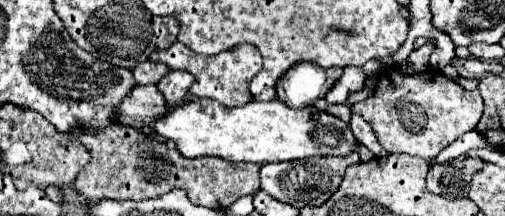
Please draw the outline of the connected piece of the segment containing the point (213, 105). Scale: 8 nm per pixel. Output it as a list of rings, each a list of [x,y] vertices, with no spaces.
[[[196,98],[192,102],[180,104],[170,110],[168,116],[158,118],[152,126],[160,136],[170,138],[176,142],[176,148],[186,158],[196,156],[218,156],[230,162],[286,162],[286,160],[302,160],[312,156],[348,156],[356,150],[358,142],[346,122],[342,122],[338,116],[332,116],[324,110],[318,110],[316,106],[306,106],[302,110],[292,110],[284,102],[272,100],[272,102],[258,102],[252,100],[242,108],[228,108],[220,102],[214,102],[210,98]]]

